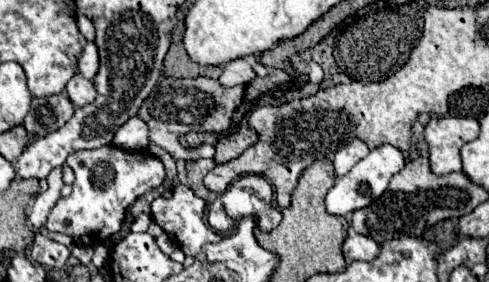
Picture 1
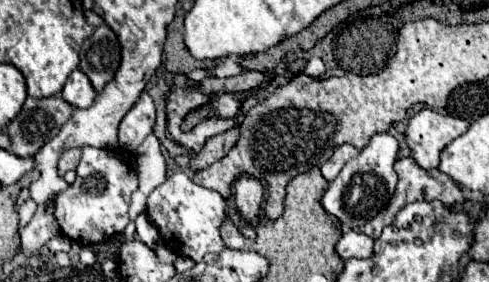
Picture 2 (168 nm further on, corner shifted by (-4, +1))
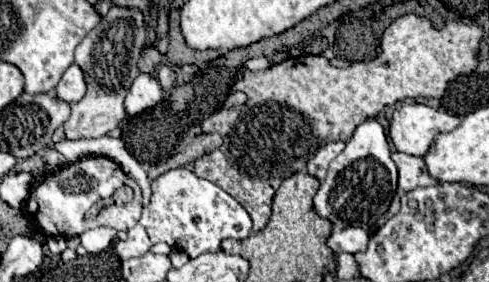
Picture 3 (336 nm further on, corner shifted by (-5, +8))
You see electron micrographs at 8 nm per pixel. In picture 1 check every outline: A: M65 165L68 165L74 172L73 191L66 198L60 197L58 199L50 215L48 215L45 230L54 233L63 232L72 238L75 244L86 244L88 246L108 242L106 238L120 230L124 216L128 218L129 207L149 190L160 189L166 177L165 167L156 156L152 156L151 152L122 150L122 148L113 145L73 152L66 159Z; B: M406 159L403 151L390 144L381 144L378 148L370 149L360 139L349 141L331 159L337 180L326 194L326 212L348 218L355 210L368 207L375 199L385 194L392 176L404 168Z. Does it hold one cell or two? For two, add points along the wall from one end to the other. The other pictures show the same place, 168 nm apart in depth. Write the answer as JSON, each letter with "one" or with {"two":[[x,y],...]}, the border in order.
{"A":"one","B":{"two":[[370,149],[366,155],[343,175],[337,177]]}}

